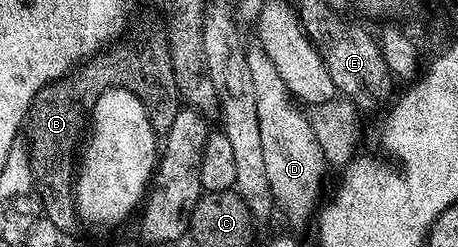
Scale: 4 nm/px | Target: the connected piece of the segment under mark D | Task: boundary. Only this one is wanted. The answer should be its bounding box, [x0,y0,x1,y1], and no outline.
[246,44,326,226]

